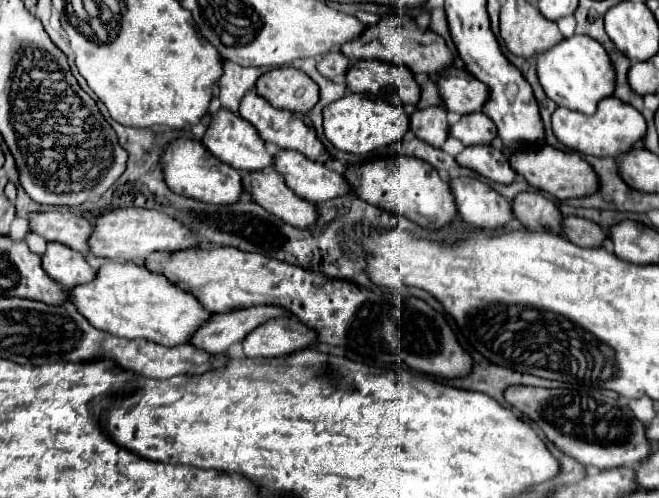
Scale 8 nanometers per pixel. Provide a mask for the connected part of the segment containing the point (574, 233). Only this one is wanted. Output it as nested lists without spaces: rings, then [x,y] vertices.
[[[563,217],[561,229],[565,237],[579,247],[599,247],[603,239],[607,239],[607,233],[597,223],[583,217]]]

